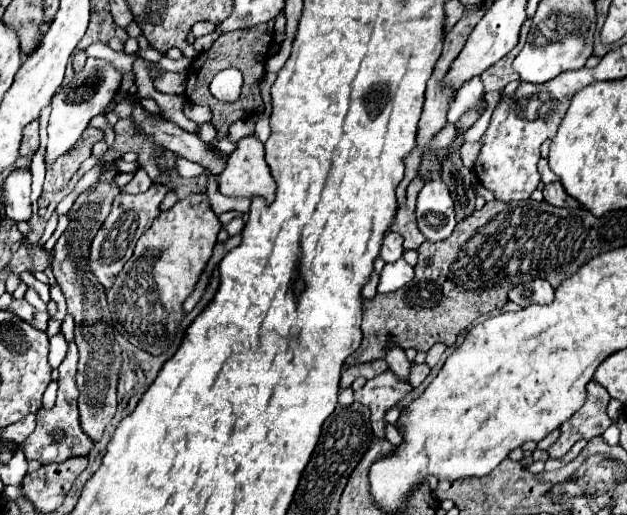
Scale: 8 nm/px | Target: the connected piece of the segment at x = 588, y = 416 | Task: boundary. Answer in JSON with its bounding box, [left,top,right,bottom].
[549,381,611,459]

